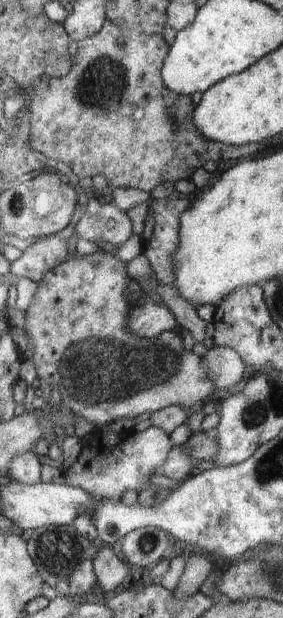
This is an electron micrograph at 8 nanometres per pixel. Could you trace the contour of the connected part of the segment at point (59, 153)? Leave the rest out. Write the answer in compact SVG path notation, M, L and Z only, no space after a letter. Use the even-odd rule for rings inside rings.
M107 20L100 32L82 39L78 46L73 66L65 77L42 76L34 80L34 90L28 94L28 110L32 150L71 165L74 174L80 179L85 176L94 178L96 175L104 175L112 189L132 187L151 193L162 182L193 180L195 173L209 170L220 160L240 160L260 150L258 144L254 143L232 147L206 139L196 130L191 121L194 109L191 95L175 93L164 84L162 68L170 46L161 35L139 33ZM134 107L143 108L143 120L132 119Z

